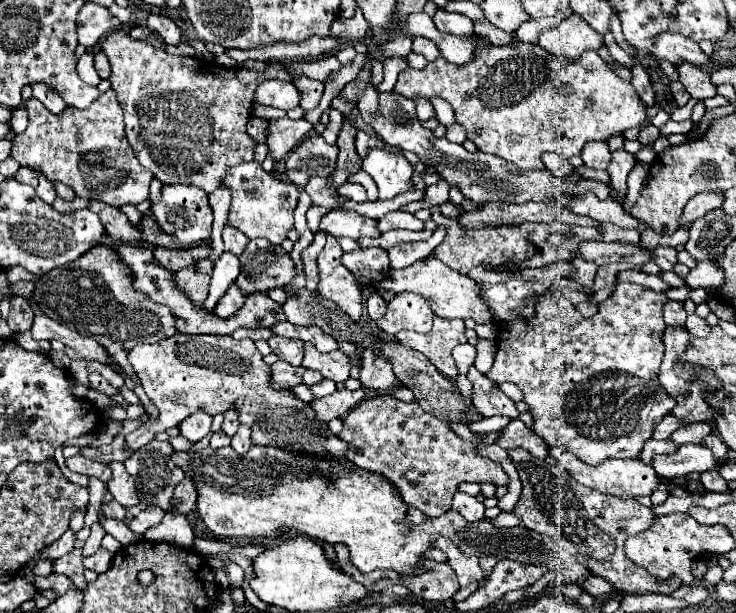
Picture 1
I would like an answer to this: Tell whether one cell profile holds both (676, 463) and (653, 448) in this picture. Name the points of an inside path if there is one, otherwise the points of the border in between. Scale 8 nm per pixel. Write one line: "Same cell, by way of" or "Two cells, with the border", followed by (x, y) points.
Two cells, with the border (651, 465), (654, 462), (654, 459), (656, 459), (656, 457), (659, 457), (660, 455), (674, 454), (678, 450), (678, 447)

